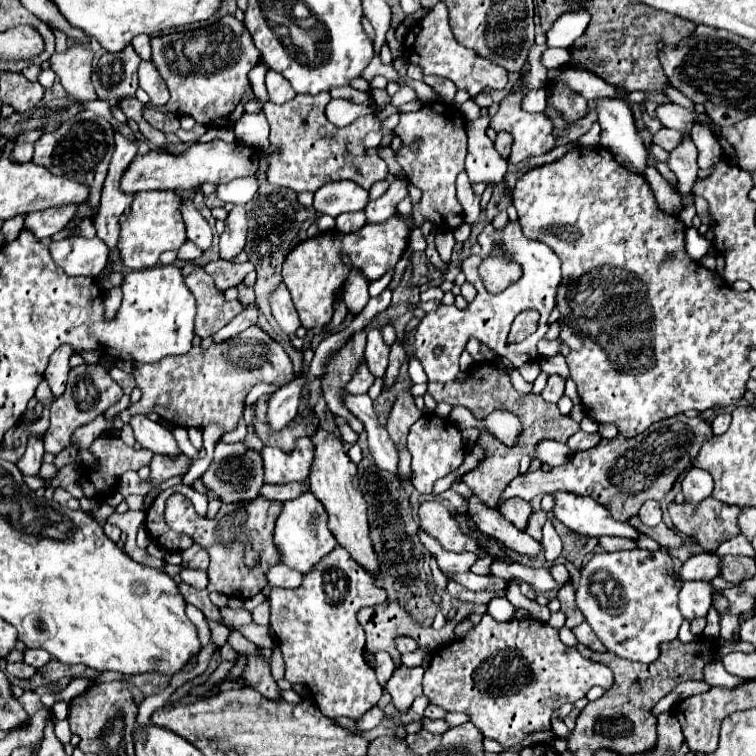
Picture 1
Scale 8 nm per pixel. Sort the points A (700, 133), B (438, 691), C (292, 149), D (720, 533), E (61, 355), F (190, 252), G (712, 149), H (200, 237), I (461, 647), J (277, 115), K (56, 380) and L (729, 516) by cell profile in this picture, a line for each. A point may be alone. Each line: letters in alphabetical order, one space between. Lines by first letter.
A G
B I
C J
D L
E K
F
H

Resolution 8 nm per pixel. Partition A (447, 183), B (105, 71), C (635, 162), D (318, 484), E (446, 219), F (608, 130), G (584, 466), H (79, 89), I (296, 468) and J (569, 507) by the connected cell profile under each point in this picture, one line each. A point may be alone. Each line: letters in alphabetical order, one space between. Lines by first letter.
A E
B
C F
D
G
H
I
J

